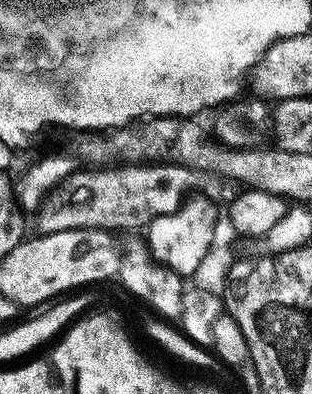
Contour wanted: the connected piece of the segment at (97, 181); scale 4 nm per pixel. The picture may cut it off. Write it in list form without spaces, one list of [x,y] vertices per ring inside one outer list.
[[[126,164],[123,166],[104,166],[99,170],[77,170],[71,176],[67,176],[58,188],[52,189],[45,196],[35,213],[35,231],[39,235],[54,234],[62,230],[74,230],[75,228],[103,228],[113,234],[119,232],[132,232],[135,228],[147,229],[154,218],[170,214],[180,208],[186,195],[198,180],[197,173],[191,168],[183,168],[177,164]]]

